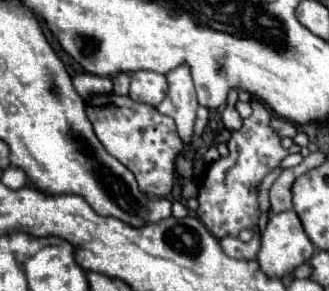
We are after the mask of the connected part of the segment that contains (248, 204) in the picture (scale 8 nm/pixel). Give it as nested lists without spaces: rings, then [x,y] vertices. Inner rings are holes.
[[[251,101],[251,107],[253,107],[253,115],[243,121],[243,127],[239,131],[231,133],[229,157],[219,159],[209,167],[207,177],[203,181],[203,189],[199,191],[197,197],[199,199],[197,217],[217,239],[237,237],[241,229],[251,229],[257,223],[259,219],[257,185],[287,155],[295,153],[293,149],[283,149],[281,139],[269,127],[269,119],[271,119],[269,109],[259,101]]]

